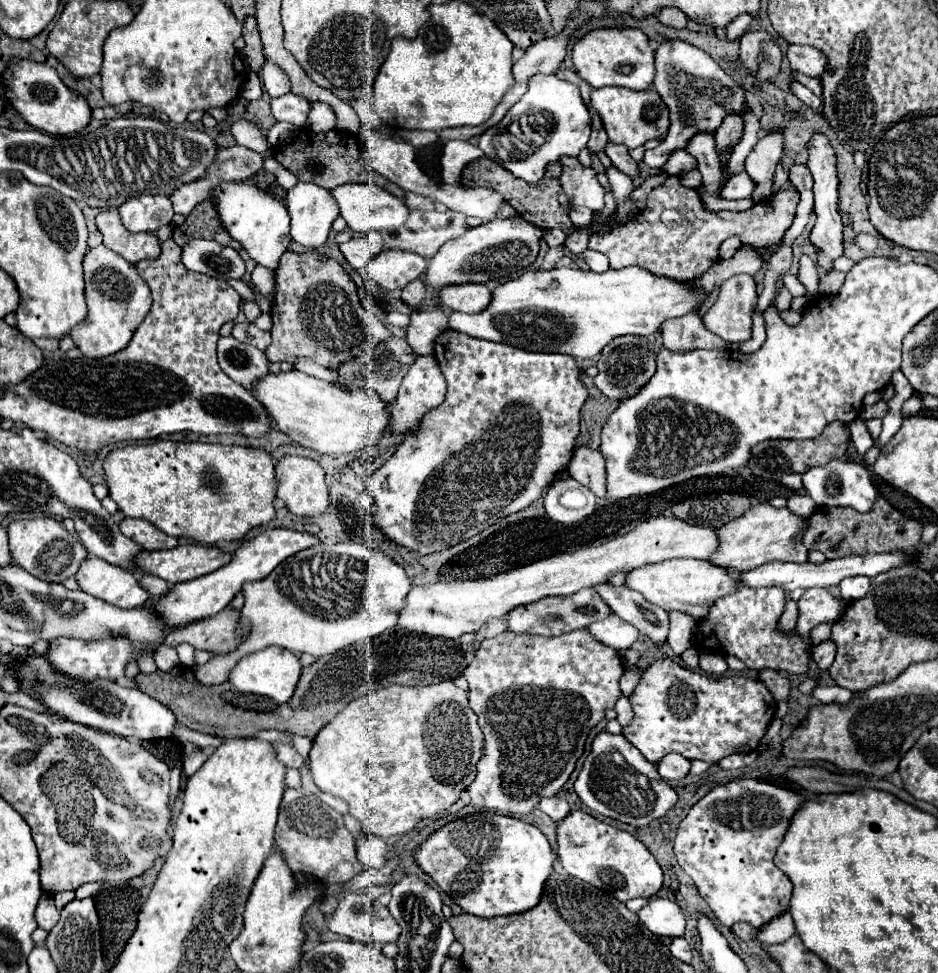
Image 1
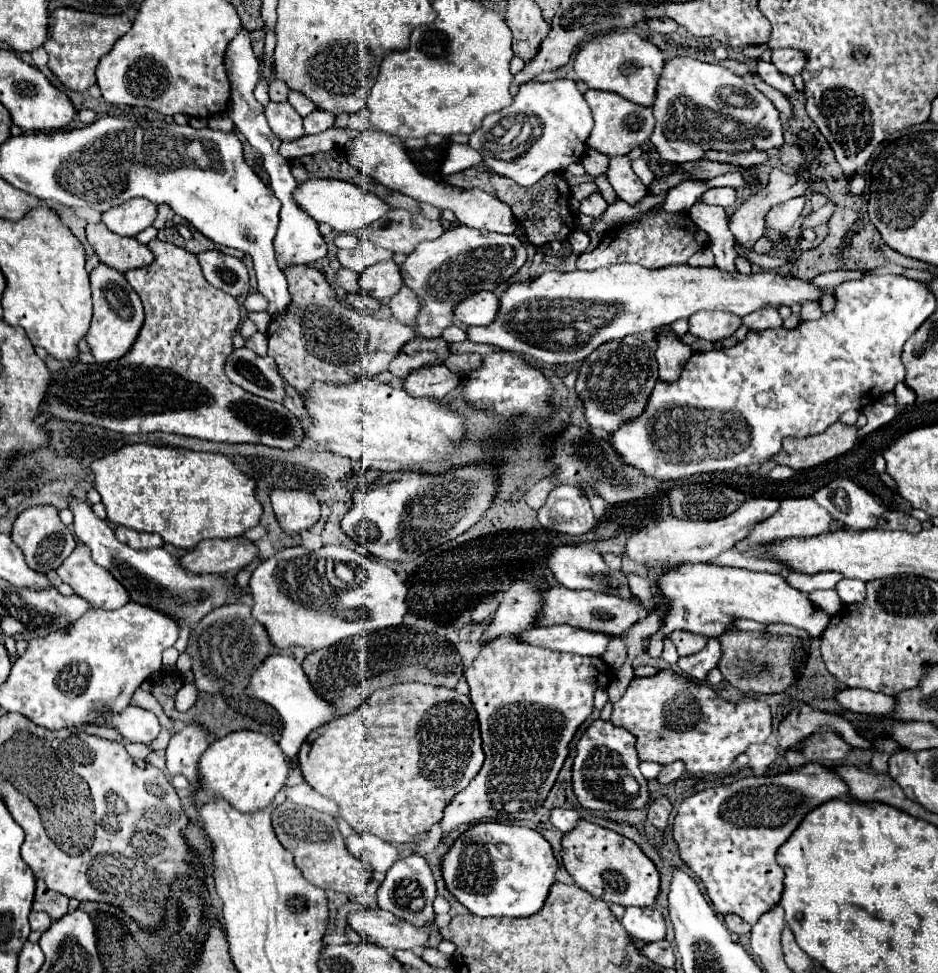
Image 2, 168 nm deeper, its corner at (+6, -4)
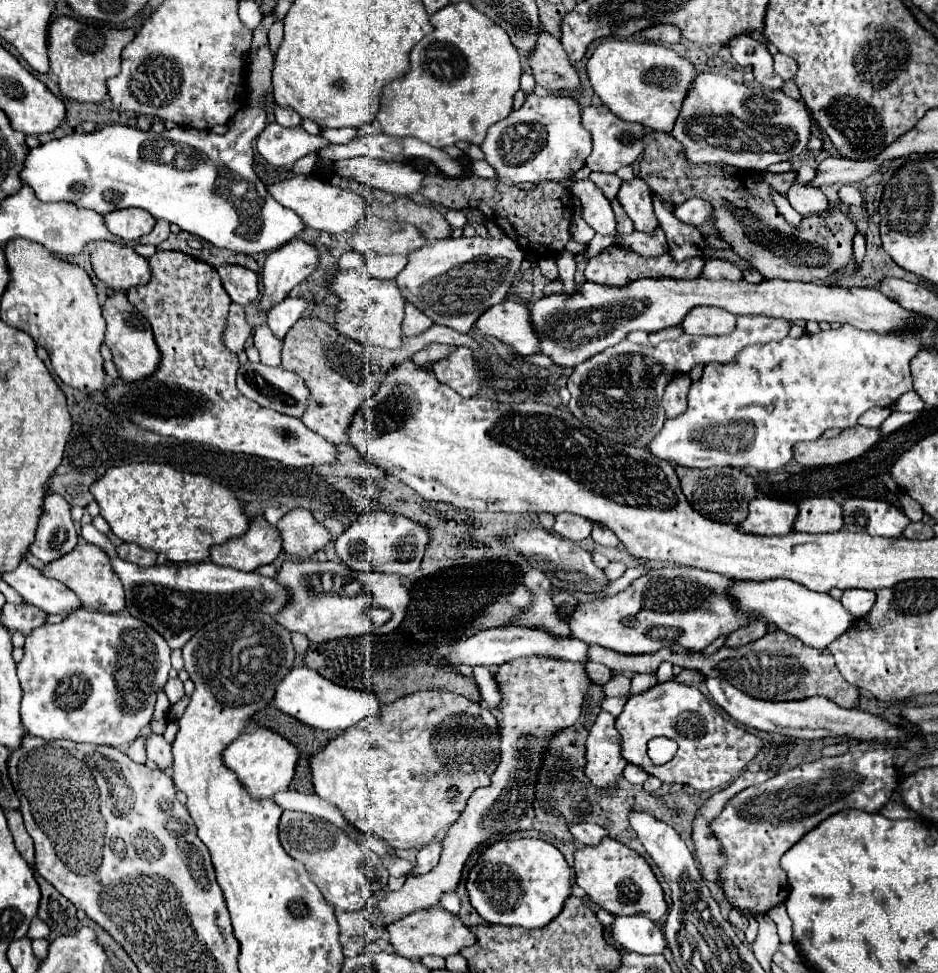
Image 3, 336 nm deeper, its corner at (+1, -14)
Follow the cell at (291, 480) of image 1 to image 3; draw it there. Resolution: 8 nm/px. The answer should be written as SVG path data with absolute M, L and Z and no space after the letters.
M291 508L277 522L277 528L283 538L283 550L289 556L299 558L309 558L319 548L323 548L331 538L325 526L319 524L307 508Z

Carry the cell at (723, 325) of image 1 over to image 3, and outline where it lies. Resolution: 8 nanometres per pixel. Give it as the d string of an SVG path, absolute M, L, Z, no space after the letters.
M697 306L681 326L685 334L693 336L727 336L735 330L736 316L721 308Z

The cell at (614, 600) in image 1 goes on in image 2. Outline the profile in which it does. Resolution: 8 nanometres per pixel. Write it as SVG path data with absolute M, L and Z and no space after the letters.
M556 546L552 554L546 558L546 566L550 568L552 576L562 584L564 588L572 590L594 590L594 592L604 592L604 594L620 594L620 596L630 596L630 588L626 582L624 572L612 570L606 566L602 556L596 550L590 548L580 548L580 546Z

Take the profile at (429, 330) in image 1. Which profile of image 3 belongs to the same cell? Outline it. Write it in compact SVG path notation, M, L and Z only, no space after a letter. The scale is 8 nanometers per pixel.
M461 236L435 240L433 244L423 246L423 250L415 250L415 254L409 254L407 258L409 264L395 278L403 298L423 310L423 314L427 314L435 324L467 334L479 314L507 298L525 260L525 252L509 236Z

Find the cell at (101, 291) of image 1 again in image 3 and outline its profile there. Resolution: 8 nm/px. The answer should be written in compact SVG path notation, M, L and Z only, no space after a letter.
M113 292L111 296L107 296L107 300L101 308L103 308L103 318L107 322L105 344L113 354L113 362L117 366L119 376L127 382L133 382L133 380L141 380L141 378L153 374L153 370L157 370L159 350L155 346L151 326L143 318L143 314L133 304L129 304L129 300L123 292Z

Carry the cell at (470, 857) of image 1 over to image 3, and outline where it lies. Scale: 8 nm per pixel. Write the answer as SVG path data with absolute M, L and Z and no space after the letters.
M519 838L519 840L499 840L487 846L481 854L477 864L469 870L465 888L469 894L471 906L477 914L489 924L503 924L503 926L523 926L523 928L541 928L547 926L563 908L565 898L571 894L571 870L563 858L563 854L549 842L539 838Z

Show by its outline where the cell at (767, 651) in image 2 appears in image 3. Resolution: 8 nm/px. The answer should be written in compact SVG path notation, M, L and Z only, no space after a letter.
M779 630L773 634L767 634L755 642L749 642L747 646L737 646L737 648L721 648L711 656L703 656L697 650L687 650L679 644L675 646L663 646L655 654L619 654L615 650L607 650L601 646L591 646L589 648L589 660L601 662L611 672L655 672L661 662L669 660L675 666L681 668L697 668L701 670L707 678L723 678L727 682L733 682L735 688L741 692L759 698L759 700L771 700L771 702L781 702L781 700L805 700L811 696L825 696L831 702L843 706L843 708L853 708L853 704L859 698L859 690L847 684L847 680L839 674L833 656L829 650L815 650L805 646L793 636L787 636Z

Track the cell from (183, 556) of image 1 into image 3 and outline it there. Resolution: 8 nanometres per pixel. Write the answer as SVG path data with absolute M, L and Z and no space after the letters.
M257 518L239 540L211 548L211 562L217 566L231 566L241 572L255 572L259 566L273 564L279 552L279 530L269 526L265 518Z

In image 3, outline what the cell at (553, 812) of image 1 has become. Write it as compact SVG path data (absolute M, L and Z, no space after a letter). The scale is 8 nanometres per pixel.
M571 824L569 832L573 834L573 838L579 844L585 844L585 846L599 844L599 840L603 836L607 836L607 830L601 828L601 826L597 826L597 824Z

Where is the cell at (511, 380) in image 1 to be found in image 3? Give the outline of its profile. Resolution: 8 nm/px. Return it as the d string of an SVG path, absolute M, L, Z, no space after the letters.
M371 510L359 516L335 542L337 556L343 560L343 564L351 566L353 570L361 572L387 572L387 574L399 574L409 576L415 570L419 570L425 548L429 546L431 536L429 530L401 514L389 514L383 510Z

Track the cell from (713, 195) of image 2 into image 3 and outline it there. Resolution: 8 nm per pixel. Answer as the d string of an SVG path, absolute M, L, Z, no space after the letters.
M689 198L687 202L679 204L675 208L675 216L685 222L685 224L693 224L693 226L701 226L707 220L711 220L713 216L713 206L701 198Z

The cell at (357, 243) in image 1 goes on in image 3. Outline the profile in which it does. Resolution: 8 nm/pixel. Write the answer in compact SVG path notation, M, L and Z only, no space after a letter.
M401 254L371 256L361 268L361 274L367 274L379 280L393 280L403 270L403 266L407 266L407 256L401 256Z

